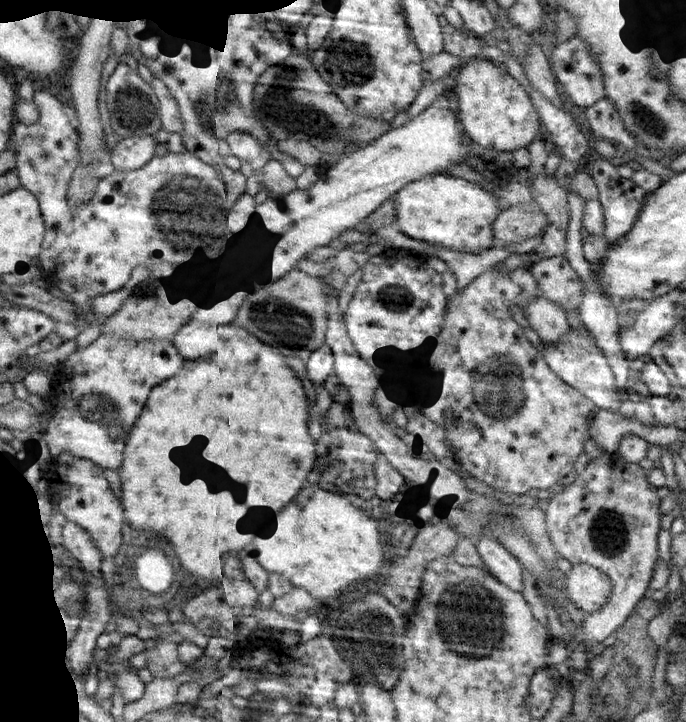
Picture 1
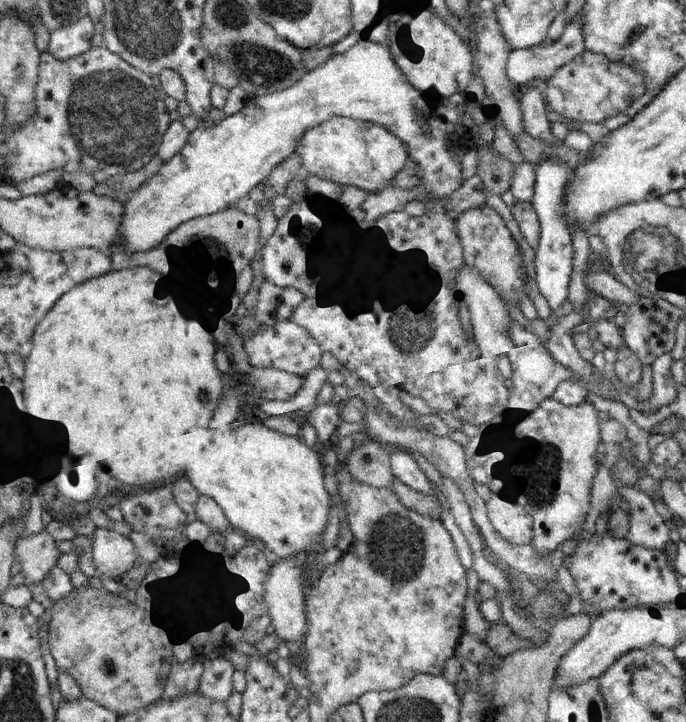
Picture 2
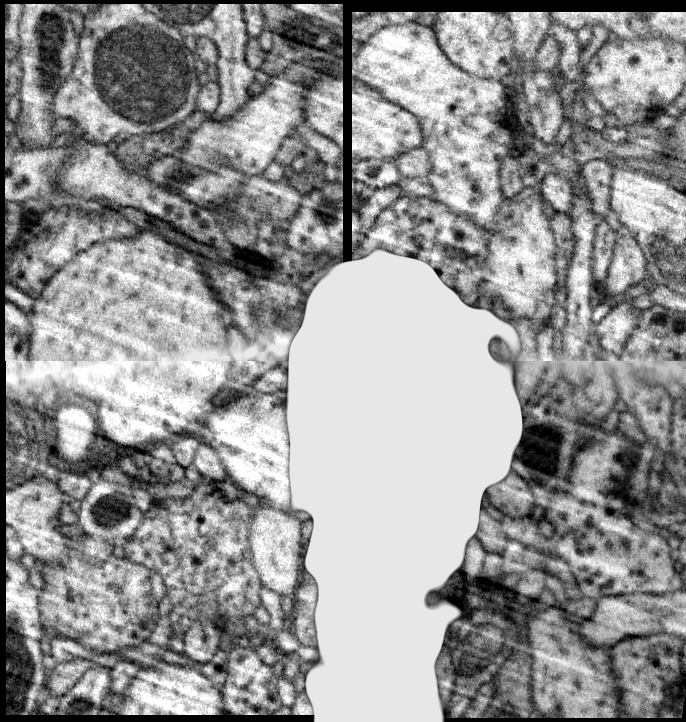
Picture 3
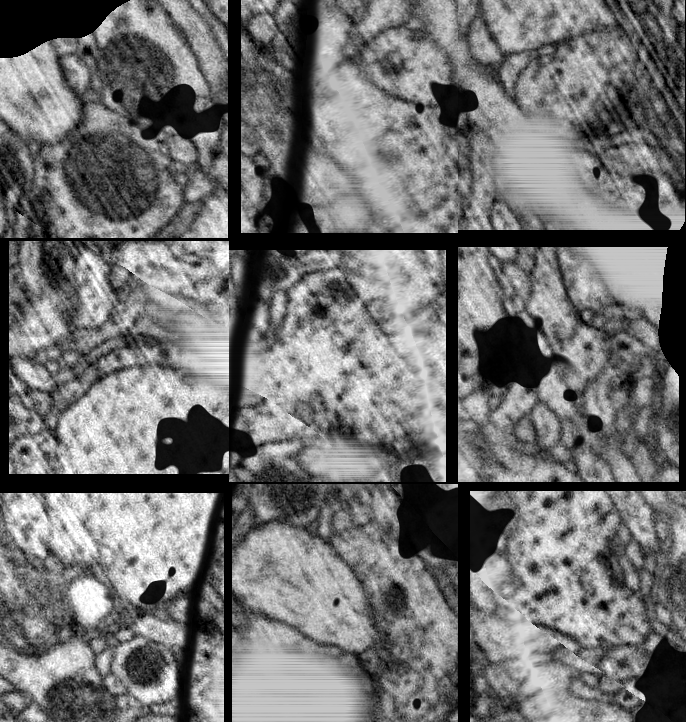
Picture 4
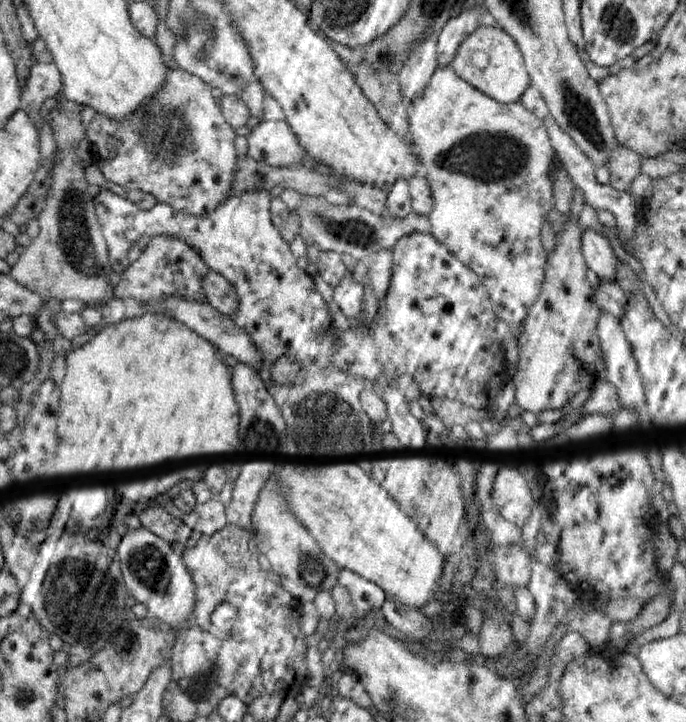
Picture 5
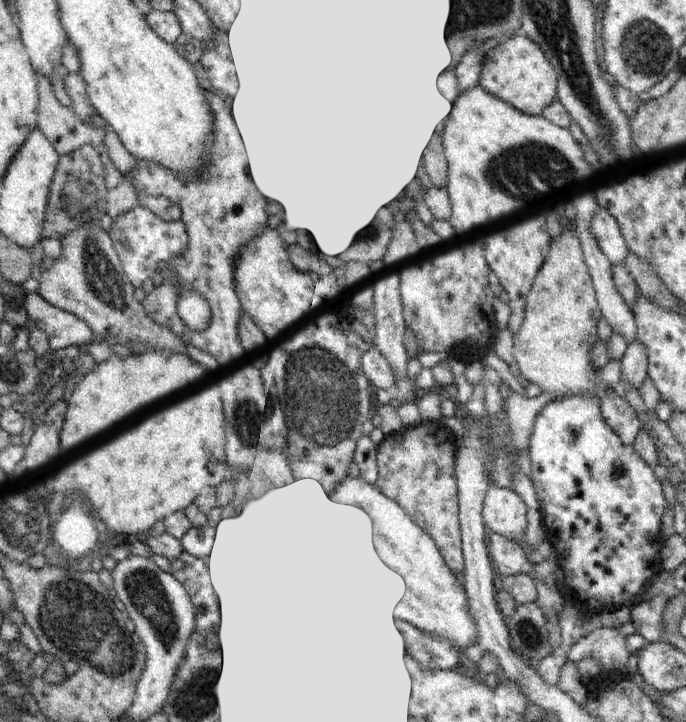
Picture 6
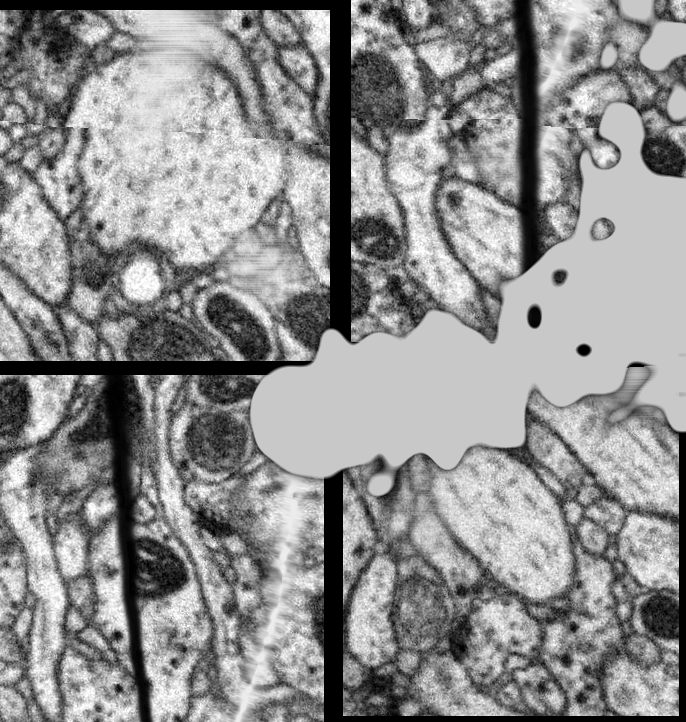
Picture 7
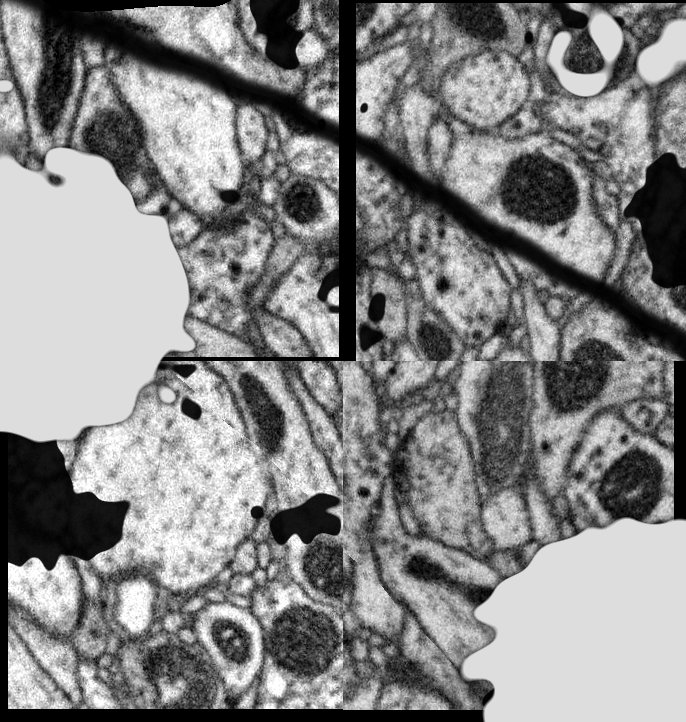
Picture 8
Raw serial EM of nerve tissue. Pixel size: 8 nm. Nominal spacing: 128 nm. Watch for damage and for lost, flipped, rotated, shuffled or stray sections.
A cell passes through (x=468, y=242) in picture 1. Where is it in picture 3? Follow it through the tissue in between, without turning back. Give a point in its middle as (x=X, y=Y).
(x=363, y=124)

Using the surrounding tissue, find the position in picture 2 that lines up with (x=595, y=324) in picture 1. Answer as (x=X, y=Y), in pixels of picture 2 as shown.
(x=512, y=273)

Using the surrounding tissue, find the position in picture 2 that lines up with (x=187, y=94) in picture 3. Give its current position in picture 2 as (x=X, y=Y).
(x=159, y=136)

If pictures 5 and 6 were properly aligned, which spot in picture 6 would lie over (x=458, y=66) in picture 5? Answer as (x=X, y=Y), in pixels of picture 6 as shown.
(x=485, y=76)

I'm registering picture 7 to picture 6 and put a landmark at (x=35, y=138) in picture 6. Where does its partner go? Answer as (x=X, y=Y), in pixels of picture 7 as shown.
(x=372, y=556)

